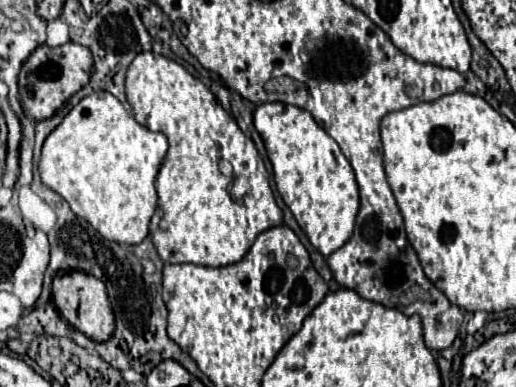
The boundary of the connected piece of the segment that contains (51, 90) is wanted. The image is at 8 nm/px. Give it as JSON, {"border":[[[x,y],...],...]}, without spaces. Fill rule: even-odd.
{"border":[[[68,41],[60,47],[40,45],[32,51],[32,55],[24,61],[20,69],[20,103],[24,113],[34,121],[42,121],[52,117],[76,91],[80,91],[92,73],[92,53],[74,41]]]}

